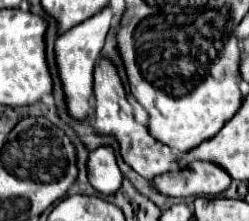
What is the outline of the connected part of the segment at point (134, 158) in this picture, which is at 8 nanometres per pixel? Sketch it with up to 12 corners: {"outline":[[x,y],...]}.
{"outline":[[95,67],[93,129],[145,179],[179,157],[135,121],[117,69]]}

